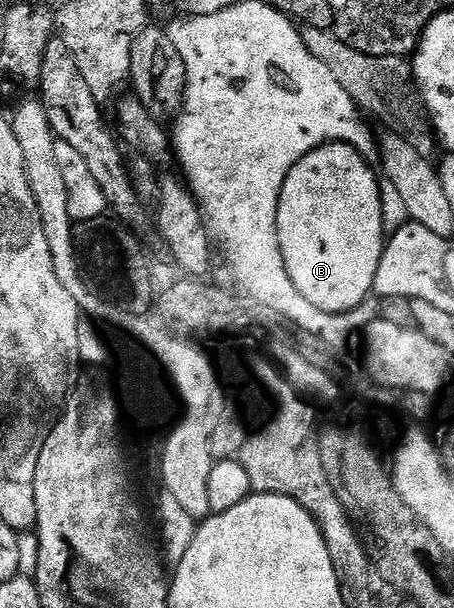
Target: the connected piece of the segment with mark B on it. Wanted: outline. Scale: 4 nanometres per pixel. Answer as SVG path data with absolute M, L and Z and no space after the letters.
M326 143L323 147L317 147L312 153L308 153L305 157L297 163L293 169L290 170L290 173L286 180L284 181L284 189L280 195L279 201L279 211L278 211L278 231L279 231L279 241L280 247L282 249L283 257L284 257L284 265L288 269L288 273L290 274L290 280L296 285L296 289L302 294L304 297L308 297L308 301L312 301L312 305L316 305L316 309L320 309L321 311L327 311L329 315L342 315L346 311L357 311L359 308L363 306L362 303L366 298L371 298L373 289L374 289L374 278L378 275L378 266L380 265L380 261L382 260L382 248L384 246L384 234L382 235L382 215L384 216L384 191L380 186L378 188L378 179L379 176L376 174L374 176L374 171L370 168L371 164L359 153L357 149L351 143Z

